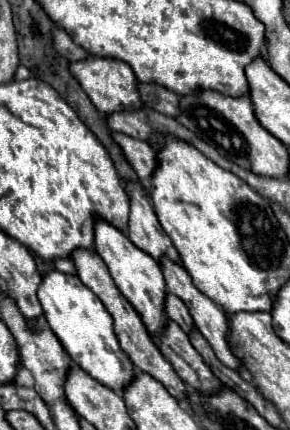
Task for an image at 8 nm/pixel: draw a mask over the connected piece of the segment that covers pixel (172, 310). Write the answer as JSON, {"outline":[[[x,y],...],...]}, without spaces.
{"outline":[[[166,293],[166,301],[164,301],[164,309],[166,309],[166,317],[176,321],[184,333],[190,333],[190,329],[194,327],[194,321],[186,309],[186,305],[182,303],[182,299],[174,297],[172,293]]]}

